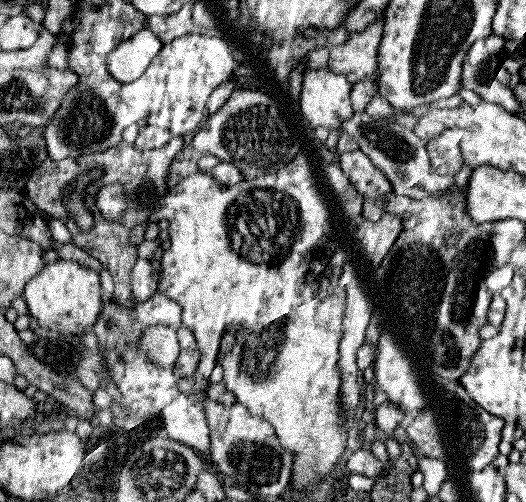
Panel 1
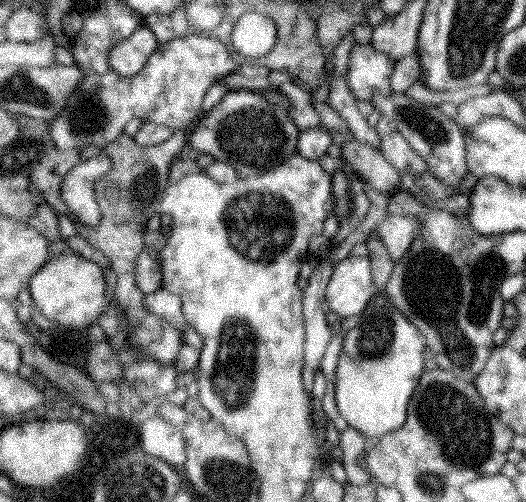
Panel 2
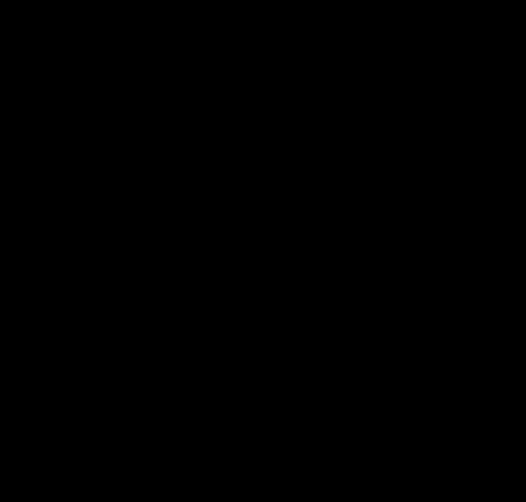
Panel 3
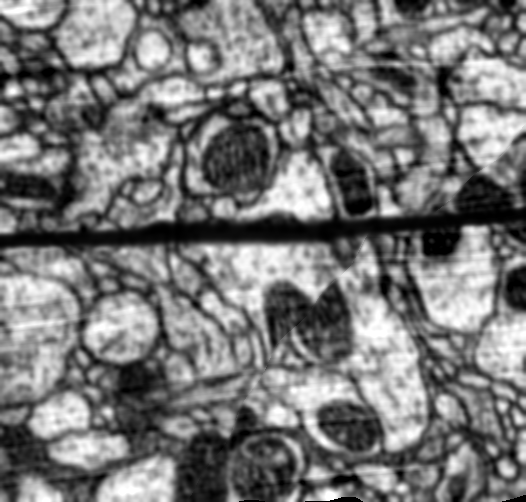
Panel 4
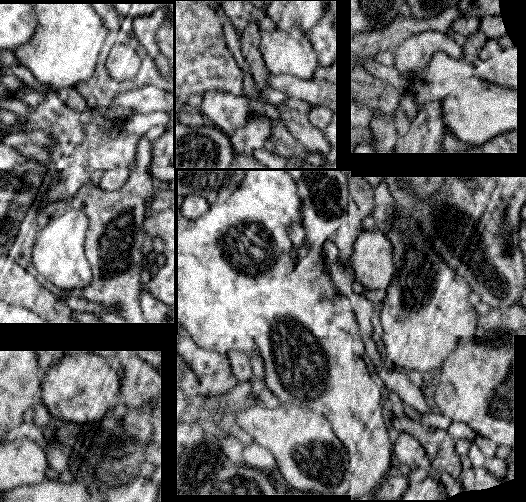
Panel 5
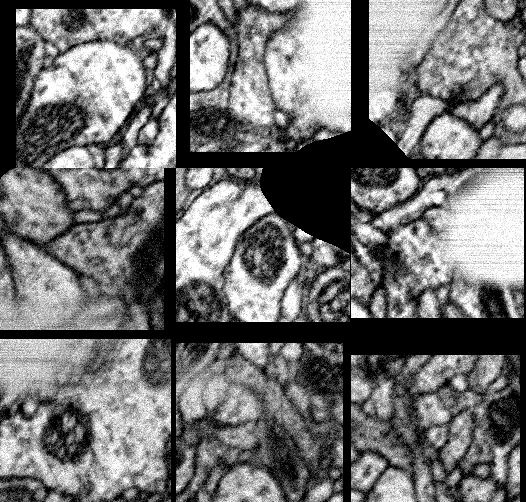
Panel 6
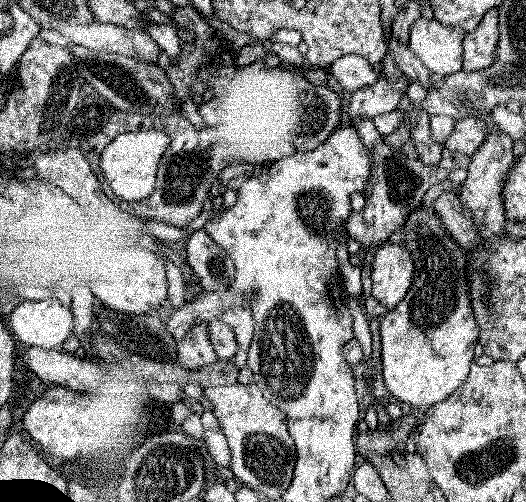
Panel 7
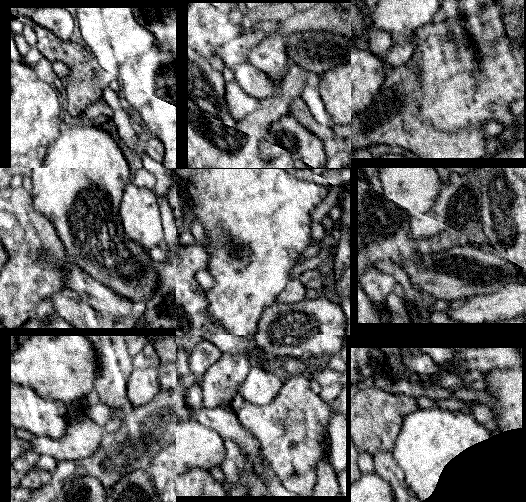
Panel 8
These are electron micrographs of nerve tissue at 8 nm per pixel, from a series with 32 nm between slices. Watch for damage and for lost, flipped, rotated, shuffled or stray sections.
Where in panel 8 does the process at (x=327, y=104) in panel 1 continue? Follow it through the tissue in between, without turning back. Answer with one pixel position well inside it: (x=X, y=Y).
(x=190, y=445)

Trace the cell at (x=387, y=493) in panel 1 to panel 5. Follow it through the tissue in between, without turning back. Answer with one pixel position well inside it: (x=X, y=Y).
(x=439, y=443)

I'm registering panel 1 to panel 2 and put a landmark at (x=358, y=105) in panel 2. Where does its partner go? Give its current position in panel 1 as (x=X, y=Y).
(x=315, y=125)

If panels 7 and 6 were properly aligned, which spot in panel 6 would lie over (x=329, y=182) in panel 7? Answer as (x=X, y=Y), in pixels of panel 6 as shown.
(x=38, y=445)

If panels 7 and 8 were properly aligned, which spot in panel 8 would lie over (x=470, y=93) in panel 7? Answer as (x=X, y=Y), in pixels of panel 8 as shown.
(x=159, y=423)

